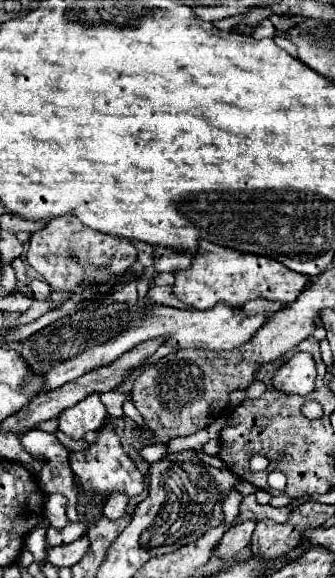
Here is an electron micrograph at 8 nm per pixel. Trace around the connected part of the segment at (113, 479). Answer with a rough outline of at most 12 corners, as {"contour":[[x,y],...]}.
{"contour":[[108,419],[96,441],[70,455],[84,491],[134,497],[144,475]]}

